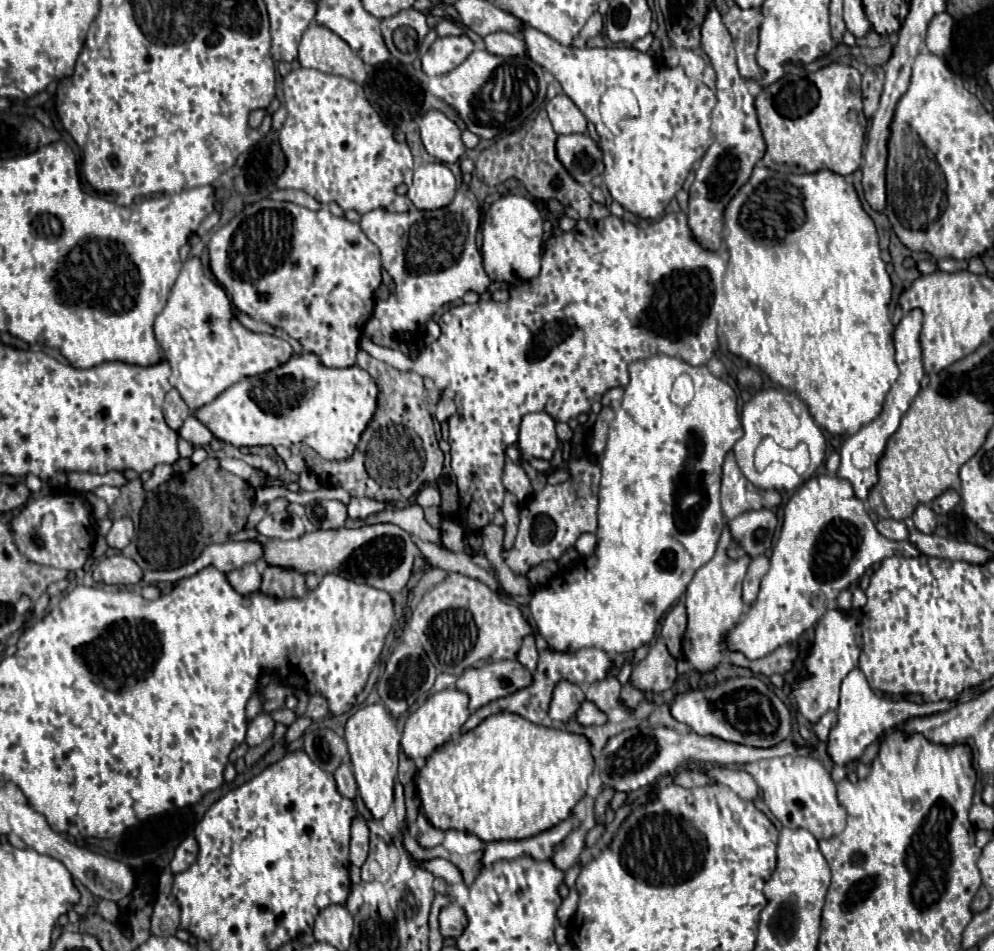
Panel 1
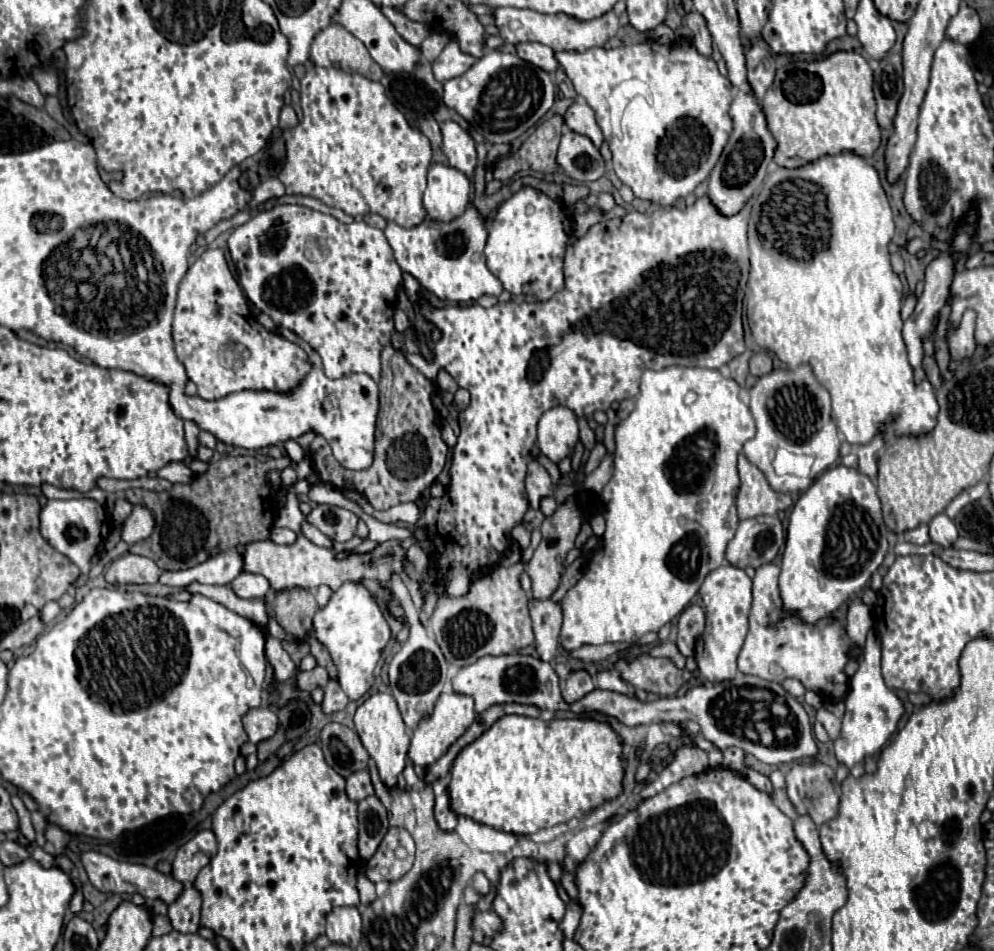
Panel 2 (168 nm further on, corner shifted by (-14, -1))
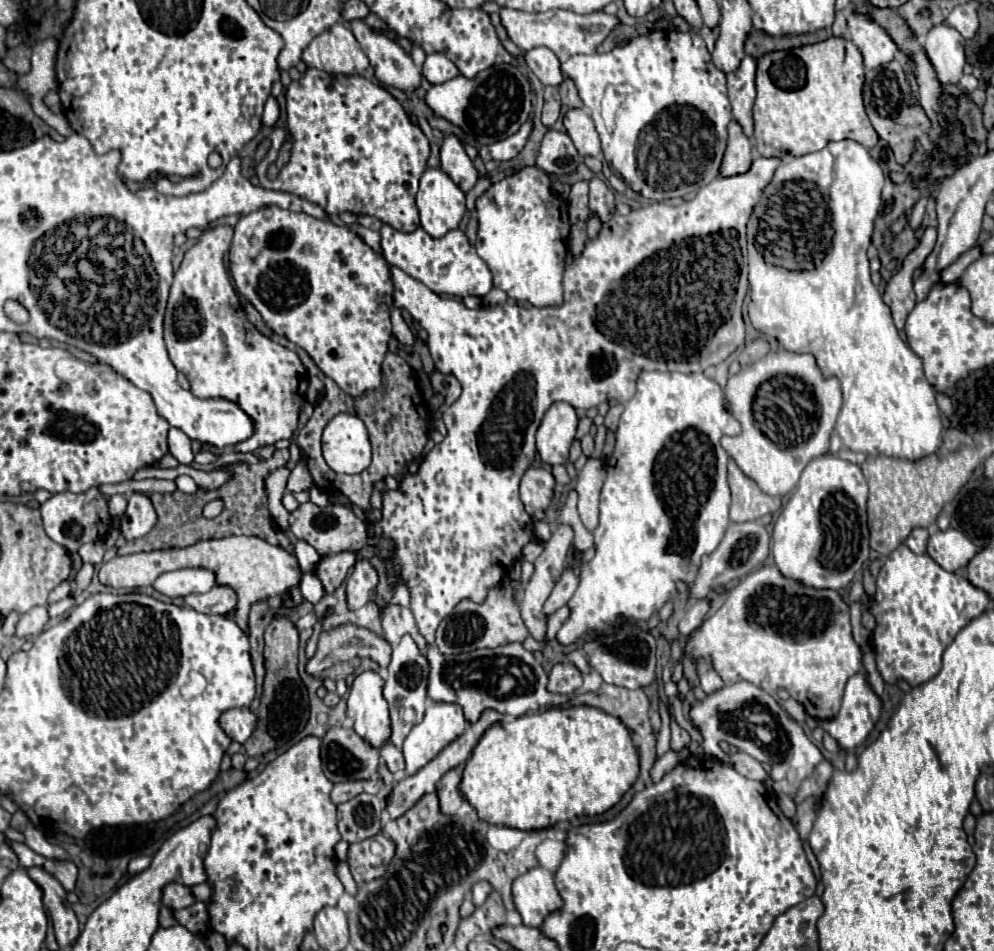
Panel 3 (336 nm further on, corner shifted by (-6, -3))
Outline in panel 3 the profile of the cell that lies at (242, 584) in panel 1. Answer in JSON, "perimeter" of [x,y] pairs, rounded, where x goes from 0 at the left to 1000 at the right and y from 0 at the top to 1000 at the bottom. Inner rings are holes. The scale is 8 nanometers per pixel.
{"perimeter":[[[215,616],[207,625],[191,625],[185,629],[187,637],[203,646],[227,646],[237,639],[237,625],[229,616]]]}

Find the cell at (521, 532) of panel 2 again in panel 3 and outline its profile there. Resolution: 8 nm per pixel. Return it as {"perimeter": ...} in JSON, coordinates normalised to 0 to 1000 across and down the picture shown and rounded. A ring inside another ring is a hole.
{"perimeter":[[[534,569],[525,577],[525,585],[528,589],[536,592],[537,589],[543,585],[545,579],[545,572]]]}

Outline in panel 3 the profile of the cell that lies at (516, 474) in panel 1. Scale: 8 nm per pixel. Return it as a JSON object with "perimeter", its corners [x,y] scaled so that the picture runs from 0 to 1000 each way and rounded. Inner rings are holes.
{"perimeter":[[[533,492],[525,501],[523,522],[535,547],[547,547],[557,519],[557,501],[549,492]]]}

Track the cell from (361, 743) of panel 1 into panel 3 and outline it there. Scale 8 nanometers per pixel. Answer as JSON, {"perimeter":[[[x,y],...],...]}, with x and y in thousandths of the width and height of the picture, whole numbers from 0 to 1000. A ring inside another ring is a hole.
{"perimeter":[[[368,705],[356,713],[350,728],[348,753],[356,757],[356,768],[376,787],[382,787],[392,776],[392,753],[384,723],[382,709]]]}

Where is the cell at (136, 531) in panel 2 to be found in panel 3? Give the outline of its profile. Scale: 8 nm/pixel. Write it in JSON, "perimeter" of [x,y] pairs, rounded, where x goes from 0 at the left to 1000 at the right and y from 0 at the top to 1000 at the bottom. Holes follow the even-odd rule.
{"perimeter":[[[135,517],[129,524],[129,534],[121,549],[121,559],[127,568],[143,566],[155,555],[157,545],[159,543],[157,543],[157,536],[155,536],[151,524],[143,517]]]}

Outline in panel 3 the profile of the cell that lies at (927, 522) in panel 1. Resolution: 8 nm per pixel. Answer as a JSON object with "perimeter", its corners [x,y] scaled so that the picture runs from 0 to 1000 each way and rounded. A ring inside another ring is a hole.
{"perimeter":[[[954,555],[952,559],[942,557],[934,568],[936,587],[952,601],[968,601],[982,580],[984,574],[980,574],[966,557],[960,555]]]}

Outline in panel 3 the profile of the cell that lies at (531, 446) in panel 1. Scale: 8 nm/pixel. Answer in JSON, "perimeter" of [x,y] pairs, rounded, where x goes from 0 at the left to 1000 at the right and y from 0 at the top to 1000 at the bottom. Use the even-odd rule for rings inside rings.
{"perimeter":[[[557,423],[539,454],[539,469],[543,482],[553,490],[569,488],[573,469],[579,461],[579,450],[579,431],[569,423]]]}

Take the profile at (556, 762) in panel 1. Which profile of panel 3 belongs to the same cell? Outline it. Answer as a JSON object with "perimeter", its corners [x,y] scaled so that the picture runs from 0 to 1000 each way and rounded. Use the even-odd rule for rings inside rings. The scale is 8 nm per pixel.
{"perimeter":[[[598,742],[551,744],[535,753],[501,759],[487,770],[469,801],[463,833],[491,866],[507,866],[521,873],[549,871],[577,858],[600,858],[614,852],[634,831],[644,814],[642,791],[628,759]]]}

